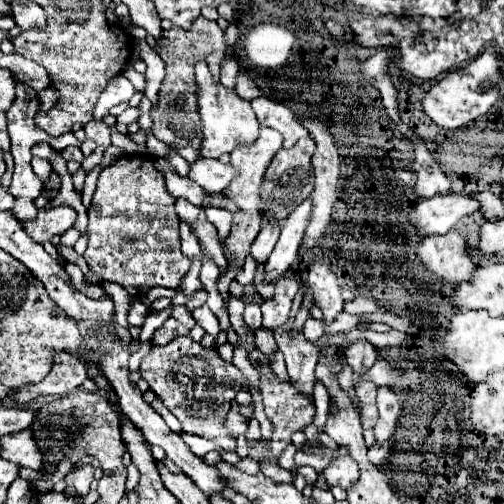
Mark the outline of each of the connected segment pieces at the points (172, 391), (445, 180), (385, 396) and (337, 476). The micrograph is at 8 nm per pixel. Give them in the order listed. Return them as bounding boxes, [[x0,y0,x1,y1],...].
[[140,336,250,450],[410,138,452,198],[374,386,402,444],[324,456,358,488]]

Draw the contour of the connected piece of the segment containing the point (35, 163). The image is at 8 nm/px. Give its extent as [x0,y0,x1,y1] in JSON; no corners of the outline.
[32,158,52,182]

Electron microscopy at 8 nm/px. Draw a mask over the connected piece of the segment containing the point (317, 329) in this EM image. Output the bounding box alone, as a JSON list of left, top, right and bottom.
[302,318,324,342]

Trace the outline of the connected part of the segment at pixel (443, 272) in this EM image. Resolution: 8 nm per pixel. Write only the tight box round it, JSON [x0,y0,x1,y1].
[418,230,478,286]

